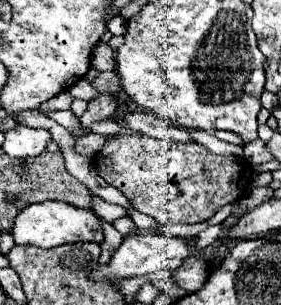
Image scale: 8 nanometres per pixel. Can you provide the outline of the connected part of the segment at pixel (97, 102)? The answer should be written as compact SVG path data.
M100 93L98 97L94 97L90 103L88 103L88 109L86 113L82 115L82 125L86 129L90 129L90 125L94 121L104 121L104 119L112 119L114 113L116 113L116 97L114 95L108 95L108 93Z

